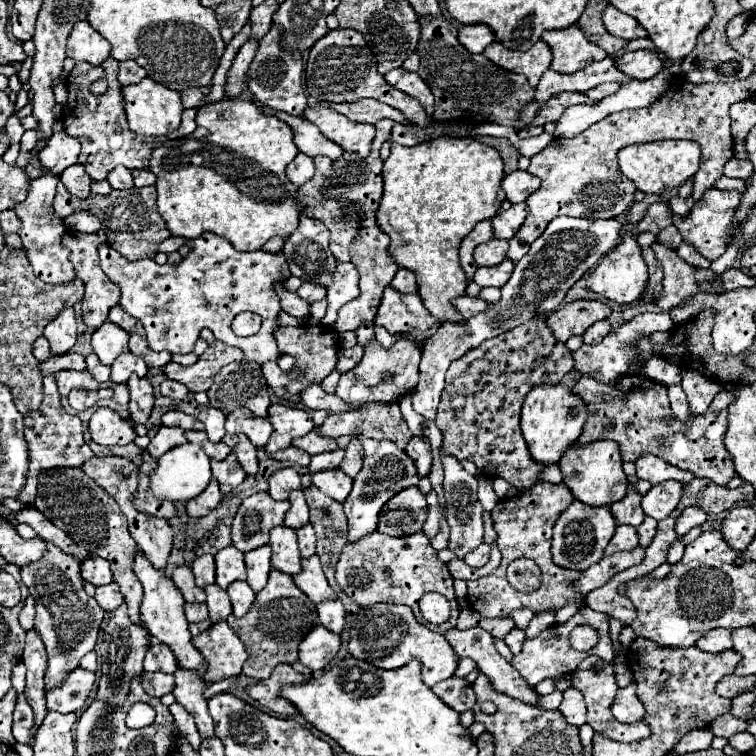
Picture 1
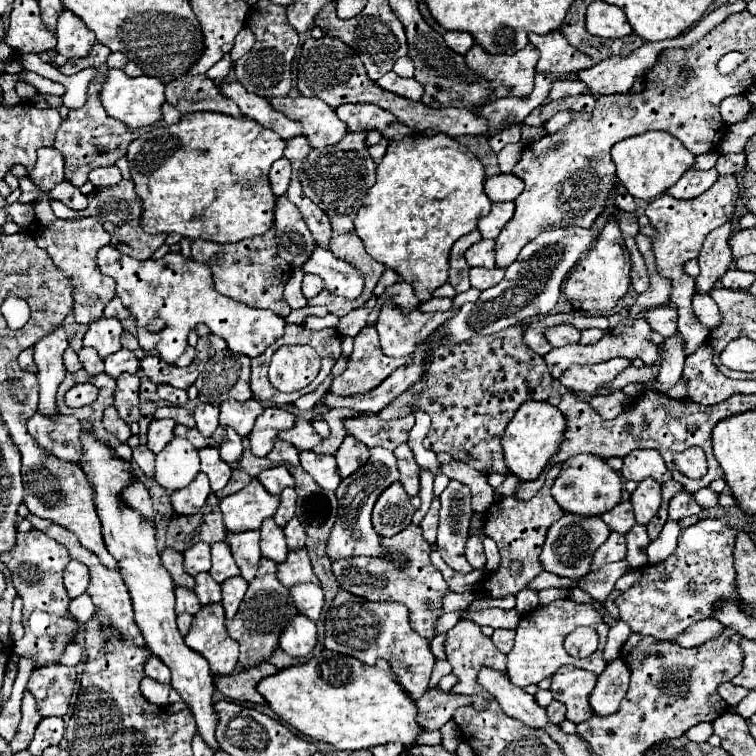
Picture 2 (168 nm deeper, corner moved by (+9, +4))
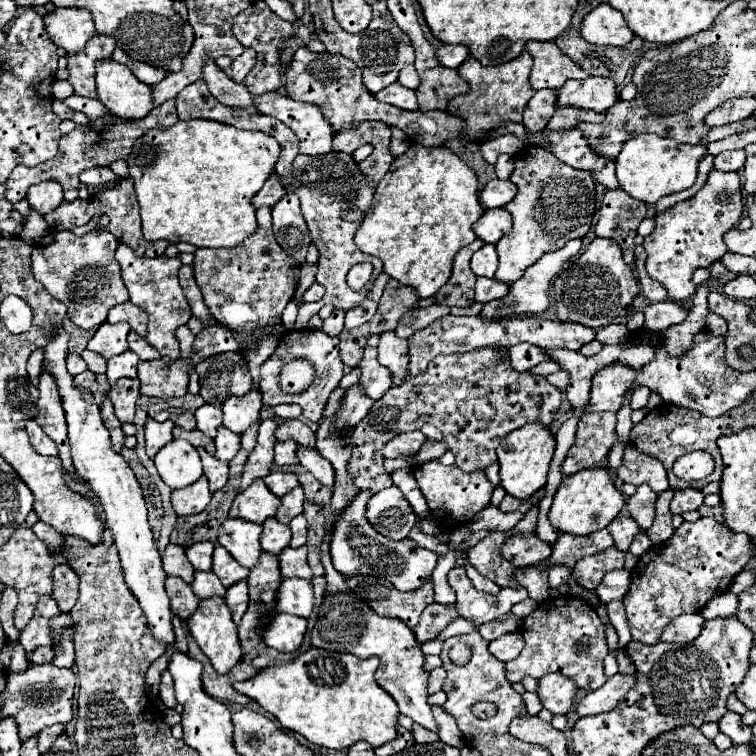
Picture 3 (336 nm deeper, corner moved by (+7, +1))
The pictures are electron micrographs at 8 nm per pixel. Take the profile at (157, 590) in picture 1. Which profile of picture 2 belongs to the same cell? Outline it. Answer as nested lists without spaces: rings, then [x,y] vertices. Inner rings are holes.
[[[83,430],[81,450],[83,450],[83,458],[79,466],[83,468],[89,484],[95,490],[93,502],[97,506],[97,514],[103,526],[103,540],[105,540],[107,550],[117,560],[123,582],[127,584],[127,590],[131,594],[131,602],[135,608],[135,622],[139,630],[143,632],[143,638],[147,646],[151,648],[151,652],[171,670],[171,686],[173,690],[179,692],[181,700],[191,710],[199,736],[213,752],[217,752],[221,750],[215,740],[215,728],[217,728],[219,716],[215,714],[215,708],[213,708],[213,678],[209,672],[209,662],[201,654],[195,654],[195,650],[187,648],[183,642],[183,636],[177,630],[175,610],[173,610],[175,584],[171,580],[171,574],[167,574],[165,566],[161,564],[161,558],[155,546],[153,522],[149,522],[143,514],[131,510],[129,506],[123,506],[123,500],[121,500],[121,492],[133,482],[131,466],[129,462],[117,458],[111,452],[109,444],[101,442],[93,434],[93,430]]]

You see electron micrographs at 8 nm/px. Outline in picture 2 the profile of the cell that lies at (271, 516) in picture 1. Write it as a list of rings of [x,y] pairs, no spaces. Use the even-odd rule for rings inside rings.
[[[251,478],[243,490],[221,502],[225,528],[229,532],[259,530],[261,522],[275,514],[279,502],[279,496],[269,494],[257,478]]]

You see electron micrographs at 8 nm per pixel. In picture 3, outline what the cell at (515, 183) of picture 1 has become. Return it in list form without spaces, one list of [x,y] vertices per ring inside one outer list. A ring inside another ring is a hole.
[[[491,179],[479,193],[479,201],[483,207],[493,209],[493,207],[505,207],[513,197],[517,195],[517,185],[511,183],[509,179]]]

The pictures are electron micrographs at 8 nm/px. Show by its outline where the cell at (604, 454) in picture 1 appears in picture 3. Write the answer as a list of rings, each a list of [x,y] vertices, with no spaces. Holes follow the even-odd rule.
[[[605,467],[581,469],[573,475],[563,477],[563,481],[555,493],[551,511],[549,511],[549,521],[553,523],[553,527],[557,527],[563,533],[589,535],[589,533],[595,533],[595,531],[607,527],[619,515],[623,505],[625,505],[625,497],[615,487],[613,477],[609,475],[609,469],[605,469]]]

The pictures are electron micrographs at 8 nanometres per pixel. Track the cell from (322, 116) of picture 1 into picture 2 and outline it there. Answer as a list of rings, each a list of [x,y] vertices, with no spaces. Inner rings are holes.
[[[277,96],[271,98],[269,104],[275,106],[275,110],[283,112],[287,118],[303,124],[303,136],[313,148],[335,144],[347,134],[347,126],[343,126],[335,110],[319,98]]]

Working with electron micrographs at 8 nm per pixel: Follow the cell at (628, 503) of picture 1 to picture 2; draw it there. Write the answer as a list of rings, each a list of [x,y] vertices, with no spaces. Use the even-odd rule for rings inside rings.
[[[629,500],[619,502],[613,510],[605,512],[601,518],[613,532],[619,532],[619,534],[627,534],[631,530],[631,526],[635,524],[635,514],[633,514]]]

